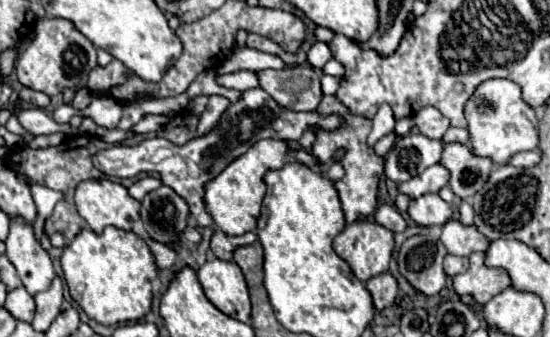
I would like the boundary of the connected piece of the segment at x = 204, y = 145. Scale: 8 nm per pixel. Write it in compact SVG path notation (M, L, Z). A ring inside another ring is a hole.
M254 88L246 90L240 102L230 104L218 126L206 136L194 138L184 146L176 146L166 138L146 138L136 146L118 144L108 150L100 150L94 156L94 166L100 172L116 178L134 178L140 172L158 172L162 176L162 184L170 186L178 196L188 202L190 214L196 218L196 224L206 228L214 222L204 208L204 184L218 176L234 158L242 156L254 142L264 138L298 140L304 130L314 130L316 126L324 130L334 130L340 126L340 122L342 120L338 116L322 118L316 112L290 112L278 106L262 88Z

